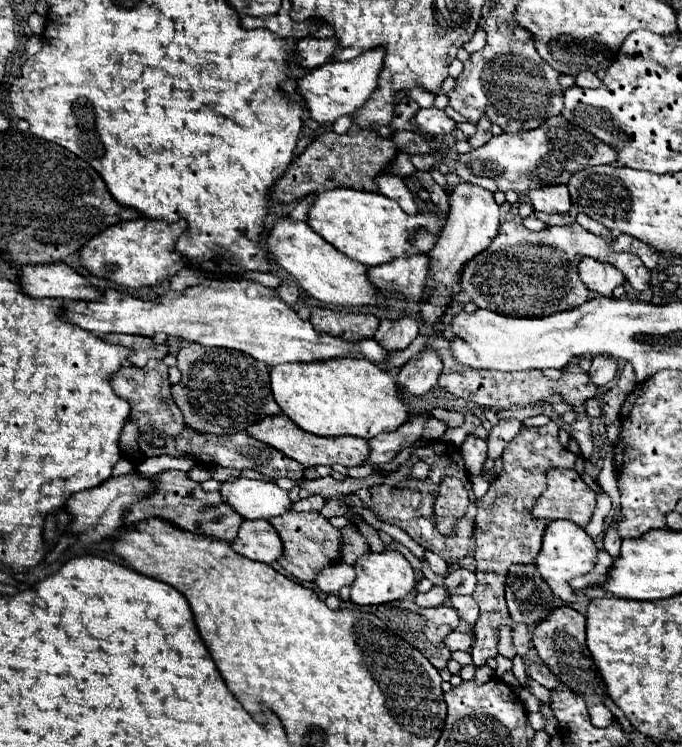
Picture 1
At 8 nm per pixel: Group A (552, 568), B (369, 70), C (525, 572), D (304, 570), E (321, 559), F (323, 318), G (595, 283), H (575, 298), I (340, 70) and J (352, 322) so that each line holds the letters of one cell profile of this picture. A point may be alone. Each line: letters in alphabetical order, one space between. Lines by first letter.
A
B I
C
D E
F J
G
H

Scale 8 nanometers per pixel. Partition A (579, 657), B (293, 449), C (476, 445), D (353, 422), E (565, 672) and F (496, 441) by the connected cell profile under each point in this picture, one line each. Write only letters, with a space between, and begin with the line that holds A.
A E
B
C
D
F

